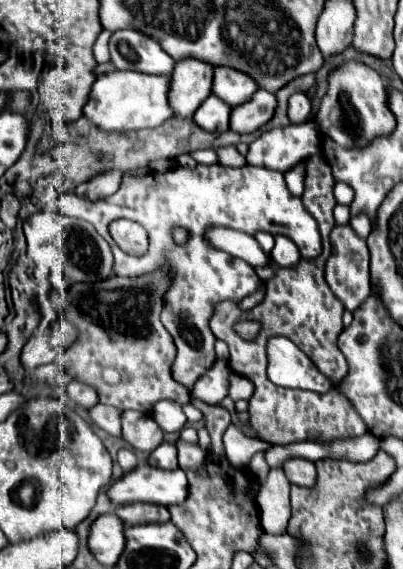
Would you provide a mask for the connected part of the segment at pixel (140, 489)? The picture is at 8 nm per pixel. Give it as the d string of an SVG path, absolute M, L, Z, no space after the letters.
M140 464L114 482L108 496L116 504L150 502L172 506L182 504L182 500L188 496L188 480L180 468L162 470L150 464Z

